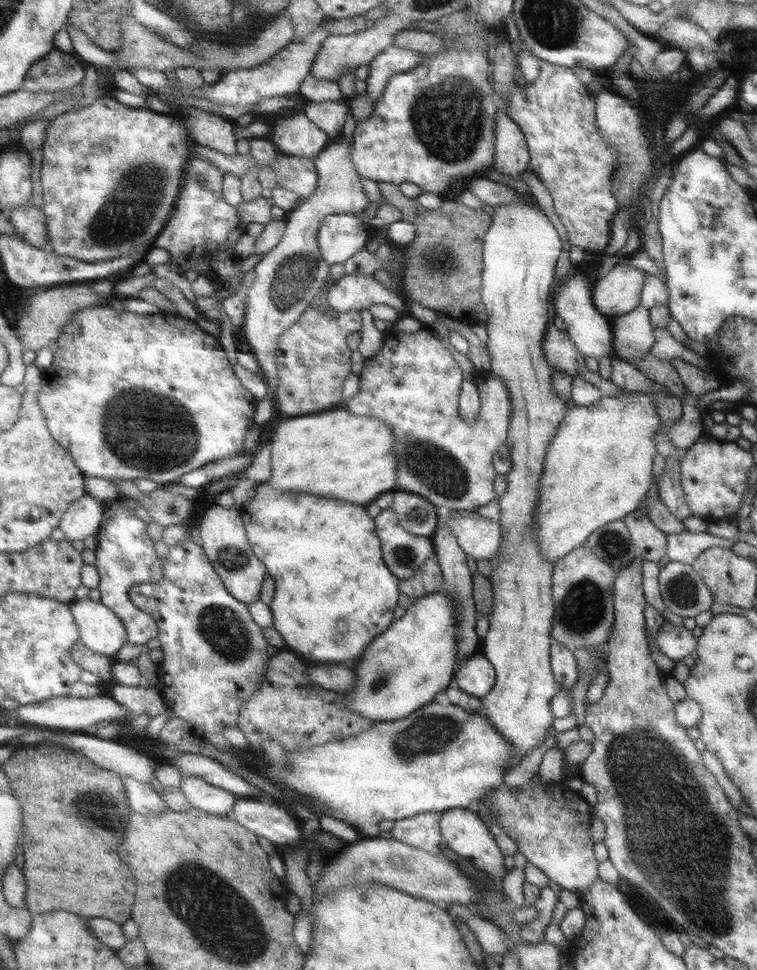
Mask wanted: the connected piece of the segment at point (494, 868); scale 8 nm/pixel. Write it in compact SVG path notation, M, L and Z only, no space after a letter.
M456 808L444 811L441 813L440 828L443 842L453 851L470 860L476 868L483 870L496 879L506 876L508 871L504 866L504 854L497 845L494 835L477 816L473 808Z

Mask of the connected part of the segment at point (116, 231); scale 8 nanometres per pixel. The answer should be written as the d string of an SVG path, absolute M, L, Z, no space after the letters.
M100 97L92 106L82 110L68 112L53 119L48 131L48 139L44 145L44 163L42 168L42 182L44 190L44 208L42 210L49 218L49 231L51 236L50 250L57 253L84 259L88 262L102 260L116 260L124 256L130 256L141 249L154 247L160 235L178 208L180 194L183 194L183 186L187 178L187 168L192 158L192 134L190 128L182 122L180 117L173 114L160 114L148 107L143 109L130 108L114 97Z

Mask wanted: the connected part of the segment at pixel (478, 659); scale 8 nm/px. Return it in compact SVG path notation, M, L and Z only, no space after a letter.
M474 653L455 669L455 679L462 691L483 700L495 686L496 671L486 655Z

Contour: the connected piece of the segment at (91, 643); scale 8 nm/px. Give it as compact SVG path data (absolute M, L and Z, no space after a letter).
M92 597L78 600L72 610L83 630L82 642L96 652L114 657L131 642L127 624L103 601L96 602Z

